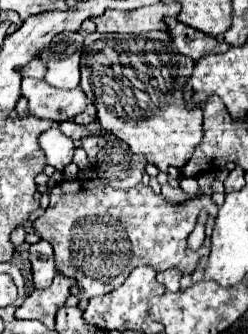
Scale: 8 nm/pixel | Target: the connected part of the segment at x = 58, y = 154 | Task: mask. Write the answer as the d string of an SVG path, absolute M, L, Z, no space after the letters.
M52 126L50 130L42 132L40 138L40 148L44 150L46 154L46 162L50 166L54 166L56 170L64 170L70 162L72 162L72 156L74 156L74 144L70 138L66 138L58 126Z

